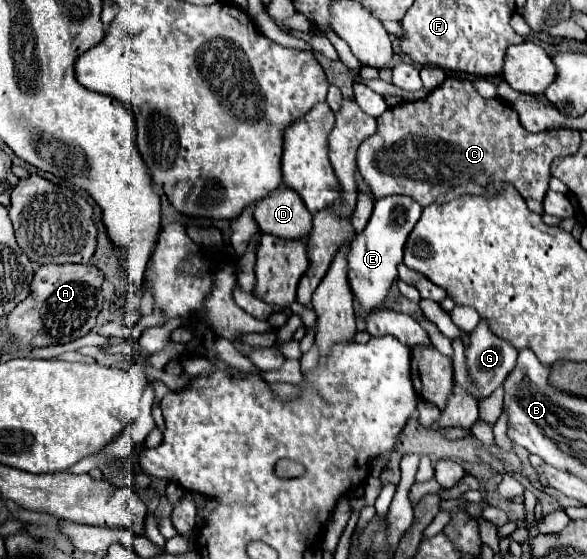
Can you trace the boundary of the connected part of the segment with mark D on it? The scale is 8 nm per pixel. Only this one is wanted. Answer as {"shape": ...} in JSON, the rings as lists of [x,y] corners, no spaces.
{"shape":[[[276,189],[262,199],[254,211],[262,233],[280,239],[308,239],[312,233],[312,213],[292,189]]]}

